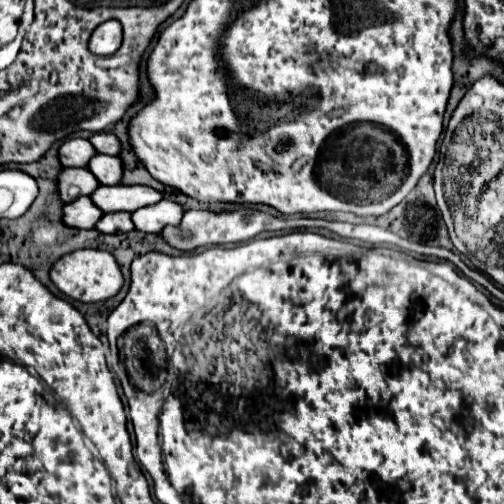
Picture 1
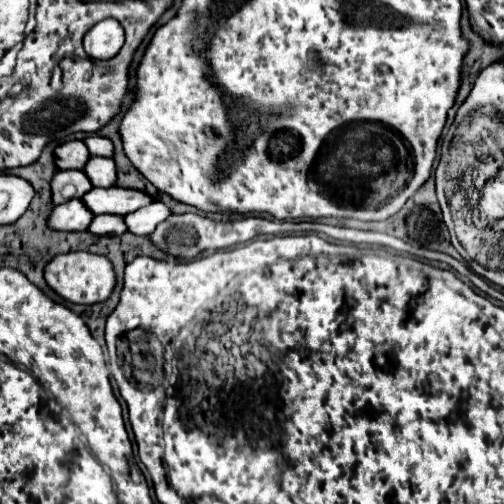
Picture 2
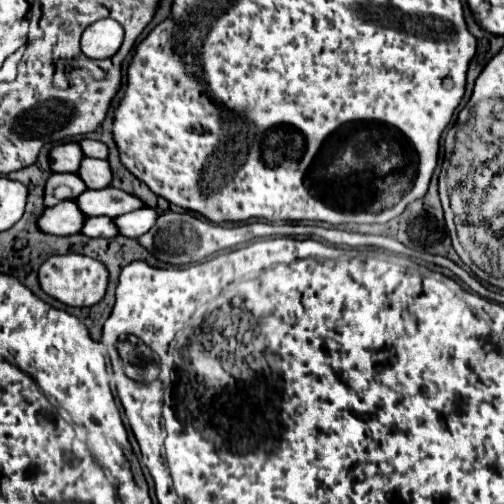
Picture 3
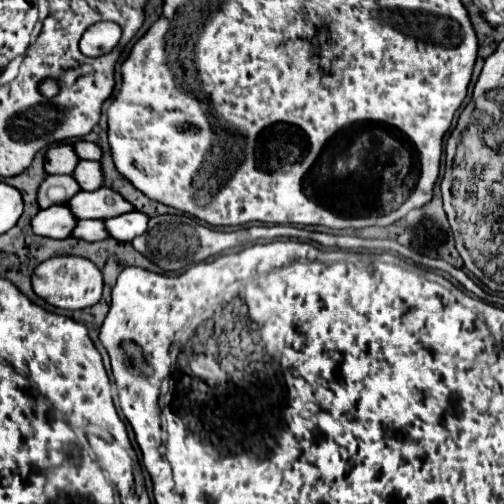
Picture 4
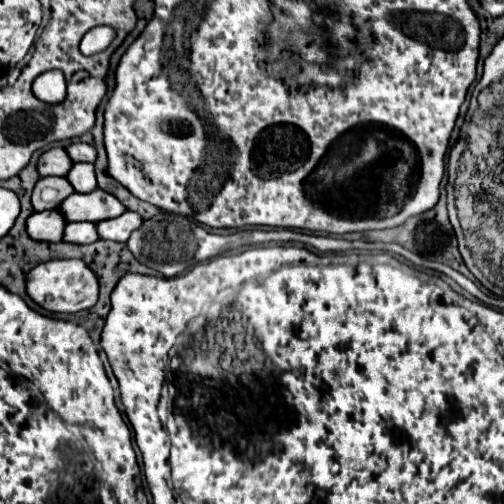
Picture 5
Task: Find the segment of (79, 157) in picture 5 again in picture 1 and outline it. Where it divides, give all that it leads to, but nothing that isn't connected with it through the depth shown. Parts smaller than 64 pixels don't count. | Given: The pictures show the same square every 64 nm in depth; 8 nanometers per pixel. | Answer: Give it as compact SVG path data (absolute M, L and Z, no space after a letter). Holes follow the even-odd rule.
M98 132L90 138L90 142L96 148L96 152L100 152L100 154L120 156L120 152L122 152L122 144L120 144L118 136L114 136L112 132Z

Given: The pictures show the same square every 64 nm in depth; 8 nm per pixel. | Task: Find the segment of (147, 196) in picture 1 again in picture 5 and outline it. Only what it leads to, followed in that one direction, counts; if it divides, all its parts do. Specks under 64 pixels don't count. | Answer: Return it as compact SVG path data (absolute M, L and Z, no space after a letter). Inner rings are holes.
M96 188L94 192L88 192L88 194L76 192L68 196L60 204L60 210L64 212L64 216L68 216L70 222L82 222L82 220L102 222L124 214L126 208L124 204L120 204L120 200L114 194Z

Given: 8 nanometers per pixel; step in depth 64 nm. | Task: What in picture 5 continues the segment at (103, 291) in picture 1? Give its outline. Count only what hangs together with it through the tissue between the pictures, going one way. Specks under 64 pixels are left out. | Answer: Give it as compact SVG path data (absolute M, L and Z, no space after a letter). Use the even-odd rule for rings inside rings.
M48 260L32 268L26 278L26 290L34 302L38 302L42 308L50 312L62 312L62 314L74 314L80 310L88 310L98 302L98 276L84 264L84 260Z

